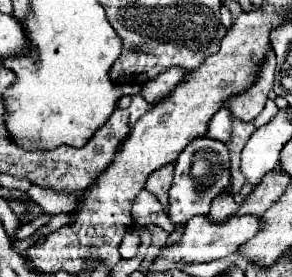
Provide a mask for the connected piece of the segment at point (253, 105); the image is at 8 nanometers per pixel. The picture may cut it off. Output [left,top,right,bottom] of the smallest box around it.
[228,49,276,123]

